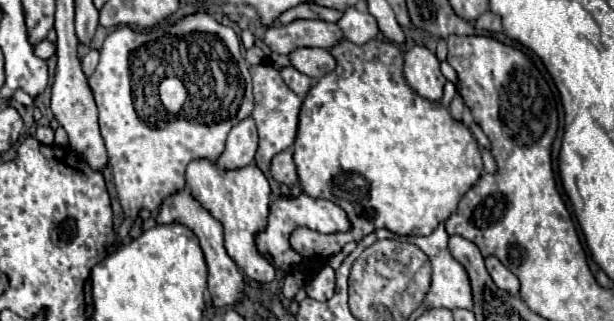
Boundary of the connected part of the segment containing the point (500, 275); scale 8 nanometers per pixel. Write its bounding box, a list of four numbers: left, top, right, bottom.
[485,256,519,294]

